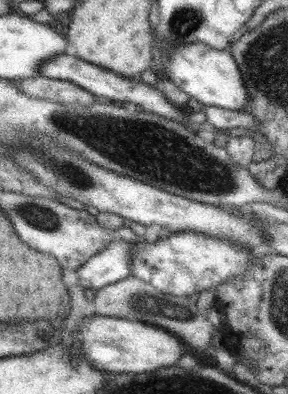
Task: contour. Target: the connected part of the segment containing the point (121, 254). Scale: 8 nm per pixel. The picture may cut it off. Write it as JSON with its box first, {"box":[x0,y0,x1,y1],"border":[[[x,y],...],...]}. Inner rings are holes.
{"box":[74,240,131,290],"border":[[[116,240],[88,258],[74,270],[78,285],[83,290],[97,290],[130,276],[131,246],[131,243]]]}

